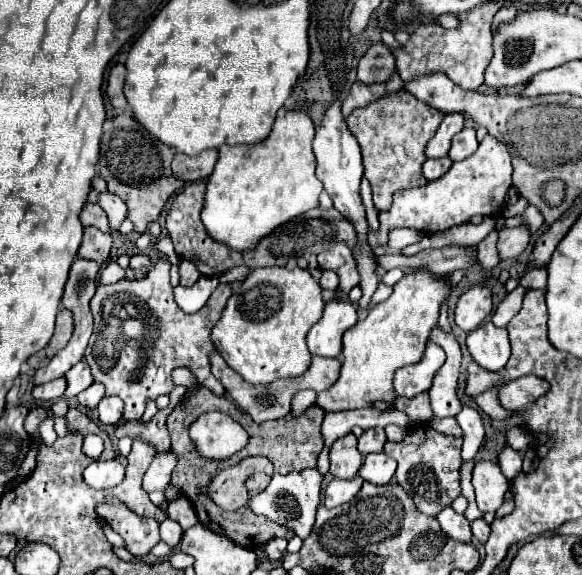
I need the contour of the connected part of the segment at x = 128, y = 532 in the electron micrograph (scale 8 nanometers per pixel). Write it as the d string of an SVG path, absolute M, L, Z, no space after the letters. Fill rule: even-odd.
M110 499L108 503L100 505L98 513L112 523L112 529L126 541L126 549L140 559L146 557L160 541L160 523L156 519L140 517L116 499Z

